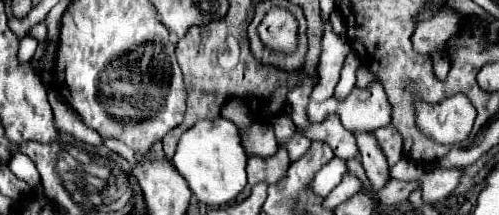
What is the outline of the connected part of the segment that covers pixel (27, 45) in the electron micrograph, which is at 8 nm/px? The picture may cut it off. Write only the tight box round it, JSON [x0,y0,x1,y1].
[17,35,37,62]

